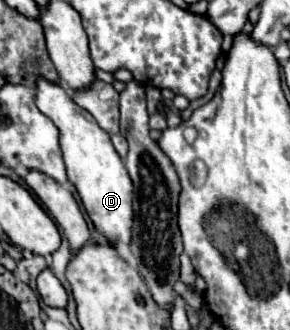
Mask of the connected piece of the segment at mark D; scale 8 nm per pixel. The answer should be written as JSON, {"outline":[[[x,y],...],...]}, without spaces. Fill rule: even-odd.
{"outline":[[[38,77],[34,97],[36,97],[36,107],[48,119],[52,119],[52,123],[60,131],[60,149],[64,155],[68,181],[74,183],[94,227],[108,239],[120,239],[124,243],[130,243],[132,217],[134,217],[132,181],[108,133],[104,133],[104,129],[100,129],[96,119],[86,109],[76,105],[72,97],[66,93],[66,89],[54,81]]]}

